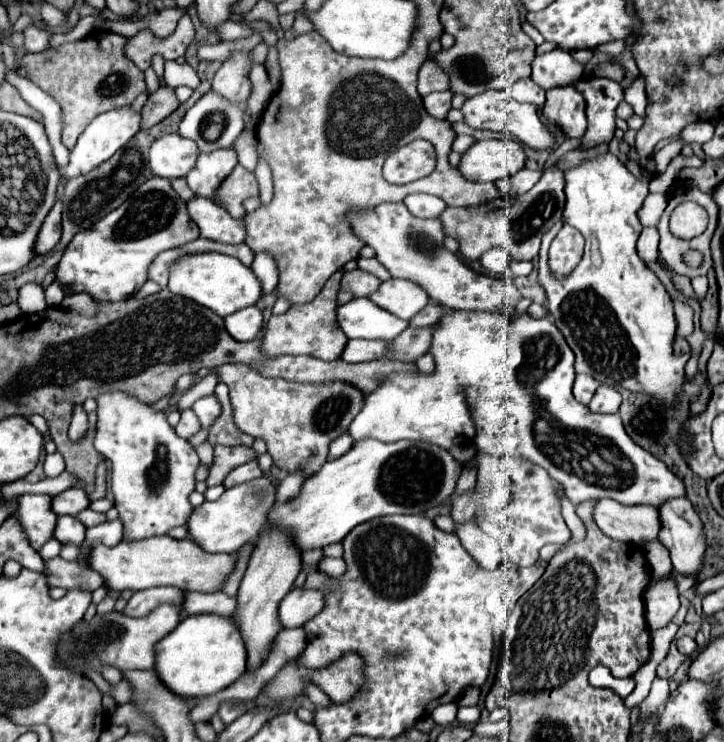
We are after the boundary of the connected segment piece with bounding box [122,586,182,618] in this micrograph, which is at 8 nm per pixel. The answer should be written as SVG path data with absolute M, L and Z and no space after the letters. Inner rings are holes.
M162 586L162 588L148 588L148 590L140 590L134 592L132 598L128 600L126 608L122 610L124 616L132 616L132 618L140 618L146 616L148 612L152 612L158 604L176 604L180 606L182 602L182 590L170 588L170 586Z

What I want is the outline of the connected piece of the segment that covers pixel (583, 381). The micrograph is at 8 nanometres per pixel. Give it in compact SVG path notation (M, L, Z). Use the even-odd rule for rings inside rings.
M578 374L578 376L576 376L576 382L574 382L574 388L572 388L574 398L576 398L580 404L590 404L590 400L592 400L592 396L594 396L594 392L596 392L598 386L600 386L600 384L598 384L592 376L588 376L588 374Z

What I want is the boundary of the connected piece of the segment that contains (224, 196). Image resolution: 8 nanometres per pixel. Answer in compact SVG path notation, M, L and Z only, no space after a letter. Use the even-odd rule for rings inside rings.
M236 166L232 170L232 174L222 182L222 186L218 188L218 200L226 206L228 214L232 218L240 218L246 214L244 210L244 200L246 198L252 198L252 196L258 196L258 182L256 182L256 176L254 172L246 170L244 166Z

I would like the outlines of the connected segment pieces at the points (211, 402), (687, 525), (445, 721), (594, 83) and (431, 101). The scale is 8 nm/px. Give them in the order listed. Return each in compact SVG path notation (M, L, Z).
M214 394L202 396L202 398L198 398L198 400L194 402L192 410L196 412L196 416L198 416L200 424L202 424L200 432L198 432L194 438L190 438L192 446L198 446L200 442L204 442L204 440L208 438L208 430L210 430L212 422L220 416L220 402L218 402L218 398L216 398Z
M670 498L668 502L664 502L664 506L658 506L658 512L660 512L658 540L670 550L674 570L680 574L696 576L702 568L702 556L704 556L704 532L698 514L694 512L692 504L686 498Z
M440 704L432 710L432 720L440 726L450 726L452 722L456 722L456 710L458 706L456 704Z
M588 76L576 82L576 90L586 100L588 118L588 128L578 148L588 150L610 144L616 132L616 108L624 100L624 88L610 78Z
M432 92L424 96L424 108L426 112L436 120L446 120L446 114L452 108L452 92Z

